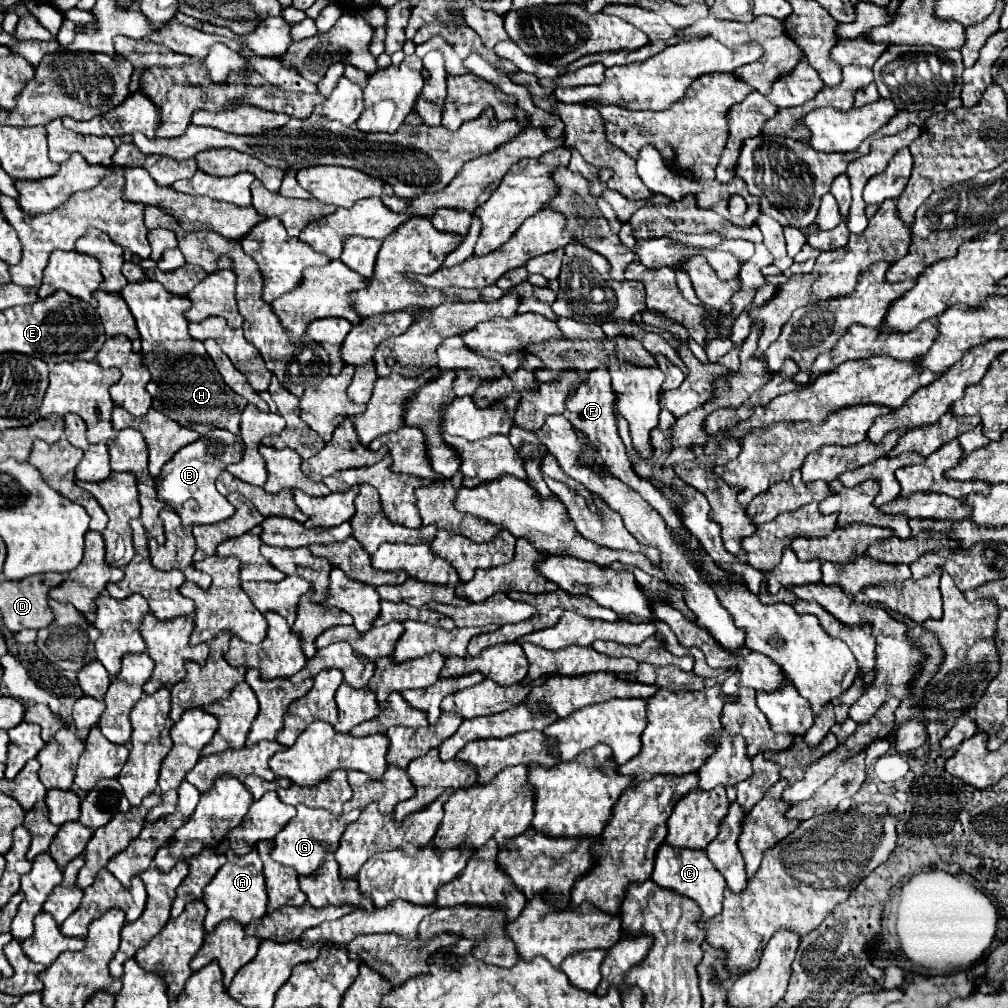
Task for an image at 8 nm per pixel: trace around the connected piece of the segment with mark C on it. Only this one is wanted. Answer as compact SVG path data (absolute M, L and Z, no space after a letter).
M663 844L655 858L655 870L651 880L667 890L673 890L685 898L691 898L701 908L701 920L715 918L721 912L723 892L725 892L725 878L713 868L711 860L705 856L705 852L689 852L685 848L669 848Z

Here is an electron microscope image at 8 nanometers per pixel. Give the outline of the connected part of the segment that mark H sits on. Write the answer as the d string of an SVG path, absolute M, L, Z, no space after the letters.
M129 282L121 290L127 306L131 308L137 330L141 336L143 354L159 354L167 360L173 360L177 366L147 366L151 372L151 382L147 384L149 394L153 396L153 408L167 414L171 420L179 422L185 428L197 428L199 424L211 424L215 428L225 428L233 434L239 432L241 412L247 406L247 400L237 396L217 372L213 360L209 358L203 342L189 336L187 320L183 312L191 308L191 302L183 296L171 294L159 282Z

